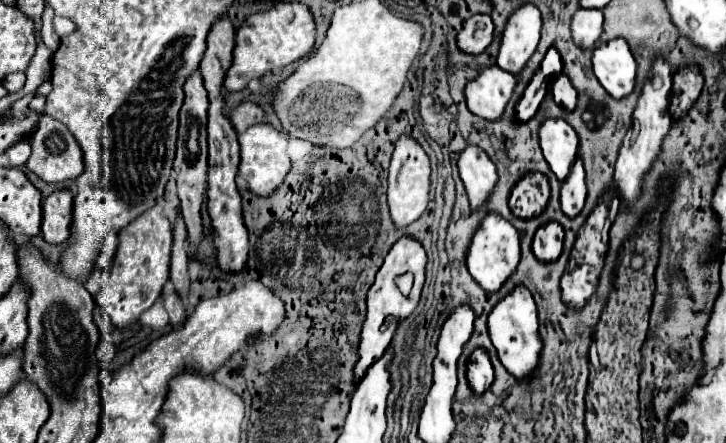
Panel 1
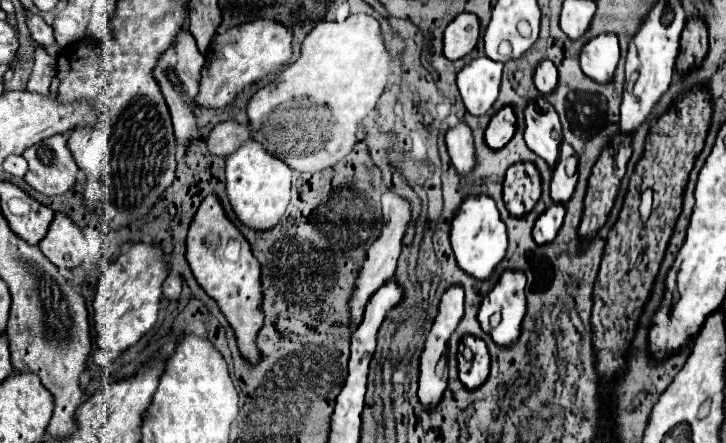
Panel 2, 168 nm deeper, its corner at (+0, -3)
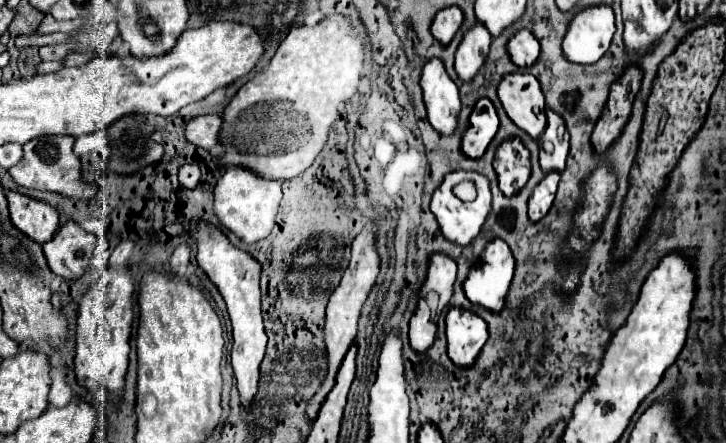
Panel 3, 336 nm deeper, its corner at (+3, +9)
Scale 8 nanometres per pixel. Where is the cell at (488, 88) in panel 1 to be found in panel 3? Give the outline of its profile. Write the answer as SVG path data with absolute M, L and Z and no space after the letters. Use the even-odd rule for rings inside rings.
M475 24L469 32L465 32L457 54L455 54L455 72L463 82L471 82L477 72L483 68L491 46L491 34L483 24Z

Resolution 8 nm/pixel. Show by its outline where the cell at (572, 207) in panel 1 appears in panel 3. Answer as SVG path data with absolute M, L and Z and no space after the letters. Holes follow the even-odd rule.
M547 110L547 128L539 138L539 148L543 172L563 172L569 156L569 134L563 118L553 110Z

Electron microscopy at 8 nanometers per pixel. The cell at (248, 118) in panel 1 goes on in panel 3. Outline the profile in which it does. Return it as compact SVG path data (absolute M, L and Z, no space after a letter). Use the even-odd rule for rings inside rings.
M207 114L207 116L197 116L187 124L185 136L191 144L197 144L213 154L217 154L217 146L221 144L219 132L221 132L223 118L217 114Z

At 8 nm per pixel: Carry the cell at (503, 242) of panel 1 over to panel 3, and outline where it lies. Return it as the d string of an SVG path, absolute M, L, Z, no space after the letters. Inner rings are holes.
M451 172L445 176L445 180L441 182L441 186L435 190L433 194L433 200L431 200L431 212L435 214L437 222L439 222L439 228L443 232L443 236L457 244L457 246L469 246L481 232L483 224L487 222L487 216L491 214L491 190L489 190L489 180L483 176L483 174L477 174L477 172ZM463 180L471 180L475 184L475 200L473 202L463 202L455 196L453 188L463 182Z

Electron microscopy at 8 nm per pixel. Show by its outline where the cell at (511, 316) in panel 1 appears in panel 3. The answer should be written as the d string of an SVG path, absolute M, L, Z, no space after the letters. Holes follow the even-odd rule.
M493 240L485 252L481 254L481 260L471 268L467 280L463 282L463 290L467 294L467 298L477 304L477 306L485 306L491 312L501 312L503 304L507 300L507 292L513 280L513 272L515 272L515 258L509 250L509 246L503 240Z

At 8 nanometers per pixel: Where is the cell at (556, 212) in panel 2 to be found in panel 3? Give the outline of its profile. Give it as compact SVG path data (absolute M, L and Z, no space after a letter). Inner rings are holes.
M551 172L533 190L533 194L529 198L529 218L533 222L547 216L547 212L551 210L551 204L555 200L555 192L557 192L557 184L559 184L559 174Z

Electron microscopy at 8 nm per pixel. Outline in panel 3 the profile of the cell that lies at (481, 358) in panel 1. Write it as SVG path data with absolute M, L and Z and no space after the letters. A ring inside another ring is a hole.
M451 308L447 314L447 354L461 366L475 364L483 344L487 342L487 324L469 310Z

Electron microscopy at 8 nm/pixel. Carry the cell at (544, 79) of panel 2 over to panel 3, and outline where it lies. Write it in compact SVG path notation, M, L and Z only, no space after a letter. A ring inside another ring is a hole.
M521 30L517 32L507 46L511 60L519 66L519 68L529 68L531 64L535 64L535 60L539 58L539 42L535 40L535 36L529 30Z

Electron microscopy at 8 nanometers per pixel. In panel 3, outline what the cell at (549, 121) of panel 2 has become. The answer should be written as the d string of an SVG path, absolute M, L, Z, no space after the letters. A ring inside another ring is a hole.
M507 74L497 92L507 116L533 140L539 140L547 128L547 104L539 80L533 74Z

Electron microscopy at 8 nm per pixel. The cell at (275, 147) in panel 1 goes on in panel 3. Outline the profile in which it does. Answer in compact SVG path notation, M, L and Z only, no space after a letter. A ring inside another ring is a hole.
M227 166L215 186L215 204L213 210L221 224L237 234L247 244L257 242L265 238L271 228L275 226L277 208L281 202L281 182L279 180L267 180L259 176L257 172L239 168L239 166Z

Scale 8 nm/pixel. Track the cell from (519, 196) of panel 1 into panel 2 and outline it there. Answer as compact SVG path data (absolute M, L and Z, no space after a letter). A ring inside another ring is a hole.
M518 162L506 170L504 204L508 212L530 212L540 192L540 172L532 162Z

